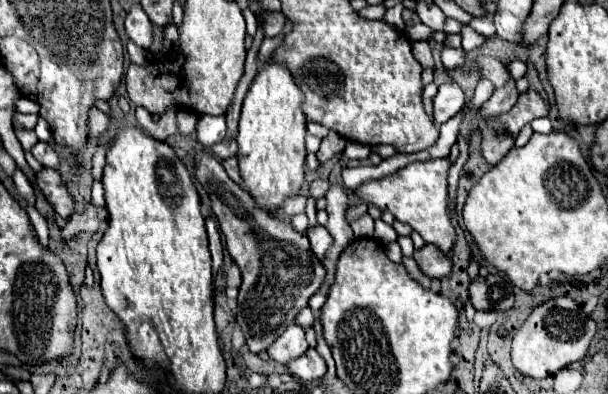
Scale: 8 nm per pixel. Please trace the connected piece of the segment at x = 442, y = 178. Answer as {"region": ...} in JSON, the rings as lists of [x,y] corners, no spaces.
{"region":[[[446,158],[412,162],[396,174],[362,184],[360,188],[356,188],[356,194],[368,204],[378,206],[380,210],[390,210],[396,220],[410,224],[412,230],[424,238],[424,242],[436,244],[442,252],[448,254],[456,244],[456,230],[450,222],[448,210],[448,170],[450,162]]]}

